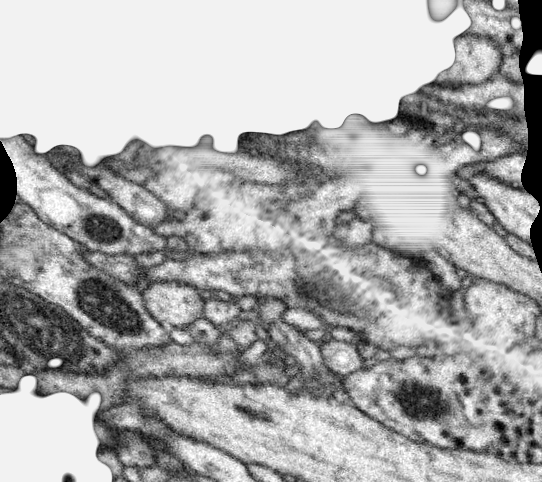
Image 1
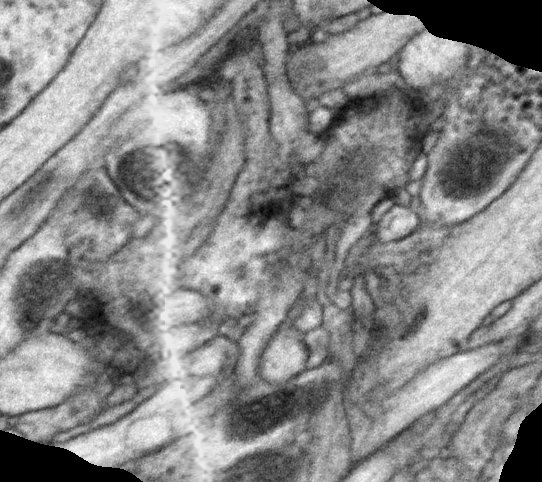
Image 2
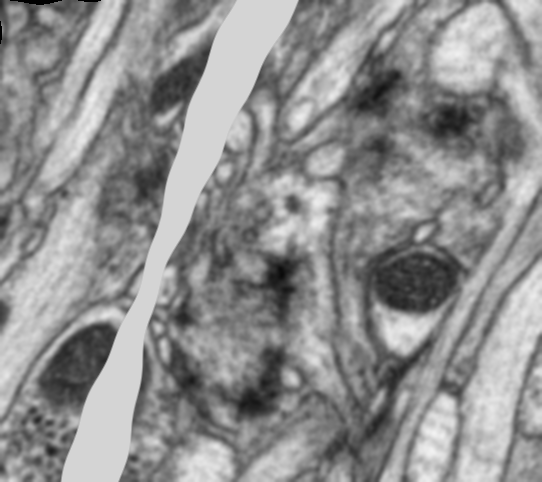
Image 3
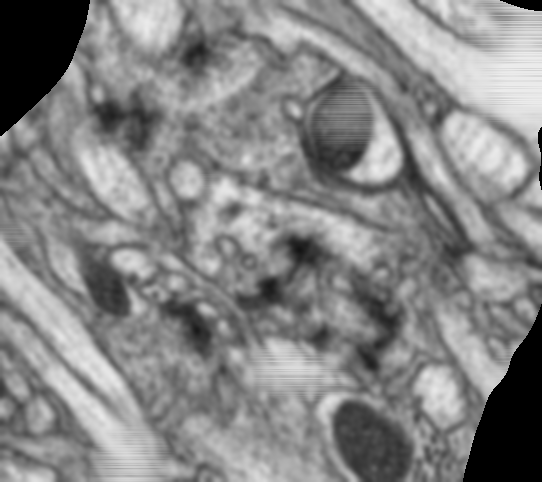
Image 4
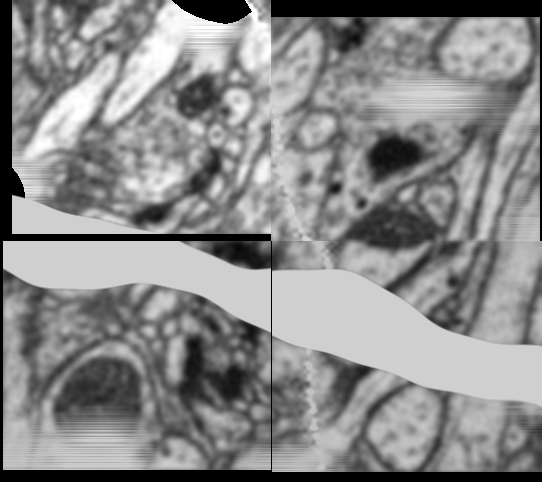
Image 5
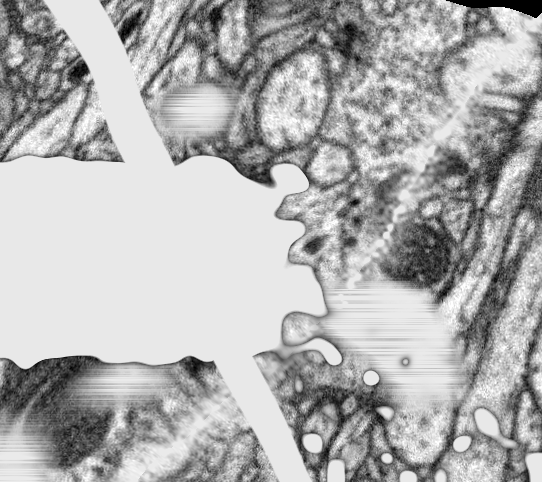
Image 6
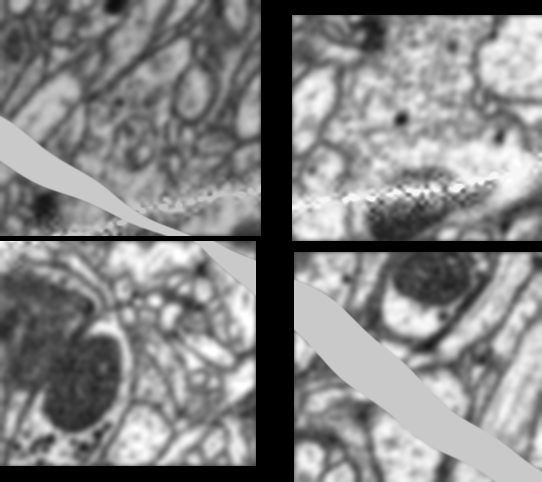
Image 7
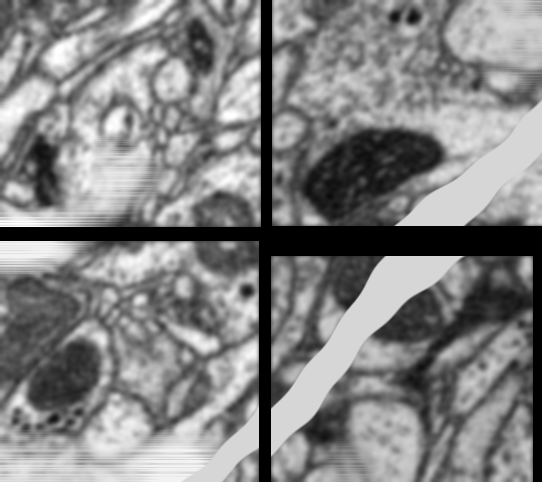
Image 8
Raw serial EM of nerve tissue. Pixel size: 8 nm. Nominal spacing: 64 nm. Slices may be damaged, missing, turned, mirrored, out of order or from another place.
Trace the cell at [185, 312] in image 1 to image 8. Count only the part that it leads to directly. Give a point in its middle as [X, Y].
[173, 83]

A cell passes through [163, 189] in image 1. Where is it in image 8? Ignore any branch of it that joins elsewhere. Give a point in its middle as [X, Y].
[286, 129]

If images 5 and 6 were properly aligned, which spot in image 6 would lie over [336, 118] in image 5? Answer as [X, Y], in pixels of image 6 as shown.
[353, 150]

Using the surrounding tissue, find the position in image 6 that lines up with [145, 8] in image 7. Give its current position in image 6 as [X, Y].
[155, 26]

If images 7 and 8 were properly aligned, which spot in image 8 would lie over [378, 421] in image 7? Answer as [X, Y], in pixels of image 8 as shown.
[367, 422]

